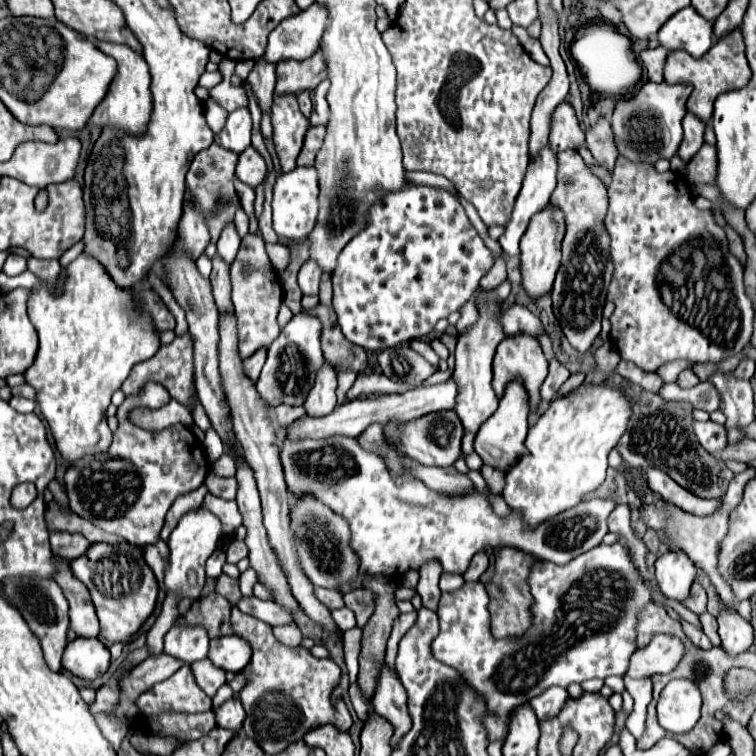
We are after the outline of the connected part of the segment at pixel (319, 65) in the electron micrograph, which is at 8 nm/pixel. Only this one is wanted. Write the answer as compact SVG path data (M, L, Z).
M316 51L304 61L280 61L276 63L276 87L274 95L298 95L312 91L322 79L328 77L322 53Z

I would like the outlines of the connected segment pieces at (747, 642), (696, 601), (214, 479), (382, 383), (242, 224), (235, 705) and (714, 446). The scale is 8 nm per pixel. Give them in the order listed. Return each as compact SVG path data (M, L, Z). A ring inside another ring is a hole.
M722 607L718 621L718 635L722 639L722 649L738 655L750 649L754 643L754 629L752 625L732 607Z
M694 583L692 591L690 591L690 597L684 601L684 605L690 611L694 611L696 615L702 615L706 611L706 591L698 583Z
M212 471L206 475L206 487L210 489L212 495L218 495L218 497L224 497L224 499L234 499L236 497L236 489L238 489L238 483L236 483L236 477L218 477L214 475Z
M360 373L360 375L358 375L358 379L356 379L356 383L352 385L352 389L348 391L348 399L354 399L354 397L358 397L358 395L361 394L401 394L412 389L413 387L407 385L403 381L394 381L383 374Z
M238 207L238 213L234 217L234 223L236 223L236 231L240 237L244 237L248 233L248 215L244 213L242 207Z
M238 697L224 701L218 709L214 709L214 715L216 715L218 727L226 727L226 729L234 729L234 731L242 729L244 709L242 709L242 703L238 701Z
M694 421L694 433L698 443L710 453L722 449L728 443L724 425L718 425L714 421Z

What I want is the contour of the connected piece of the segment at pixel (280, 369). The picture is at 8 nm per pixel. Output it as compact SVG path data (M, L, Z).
M300 311L282 327L278 339L268 347L268 359L260 373L260 379L256 381L256 389L270 407L276 407L280 403L284 405L304 403L308 391L314 385L318 369L324 365L320 333L322 333L322 323L318 321L318 317Z

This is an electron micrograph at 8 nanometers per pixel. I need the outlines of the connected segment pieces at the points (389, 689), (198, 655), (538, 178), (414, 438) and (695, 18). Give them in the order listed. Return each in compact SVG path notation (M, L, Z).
M386 663L382 665L382 675L378 675L372 707L394 725L392 747L396 747L396 741L410 729L410 717L406 709L406 689L402 681L398 681L396 671Z
M174 623L164 637L164 651L186 665L208 657L208 633L206 629L178 629L190 625Z
M546 145L546 149L542 149L542 153L538 153L538 157L534 157L534 161L530 161L526 177L524 177L524 183L522 183L522 189L520 189L520 195L516 199L516 207L514 207L512 219L506 225L504 235L500 237L500 245L502 245L506 255L520 255L520 237L526 233L530 217L534 213L542 211L548 205L550 195L552 195L552 191L556 187L556 169L558 169L558 157L556 157L556 151L550 149L550 145Z
M440 411L440 413L430 413L416 421L410 421L400 433L400 443L404 447L404 453L422 465L452 467L462 455L462 449L460 449L462 435L464 435L464 429L458 415L454 411Z
M686 7L662 25L658 41L668 51L682 49L700 59L712 47L712 23L702 19L694 7Z

